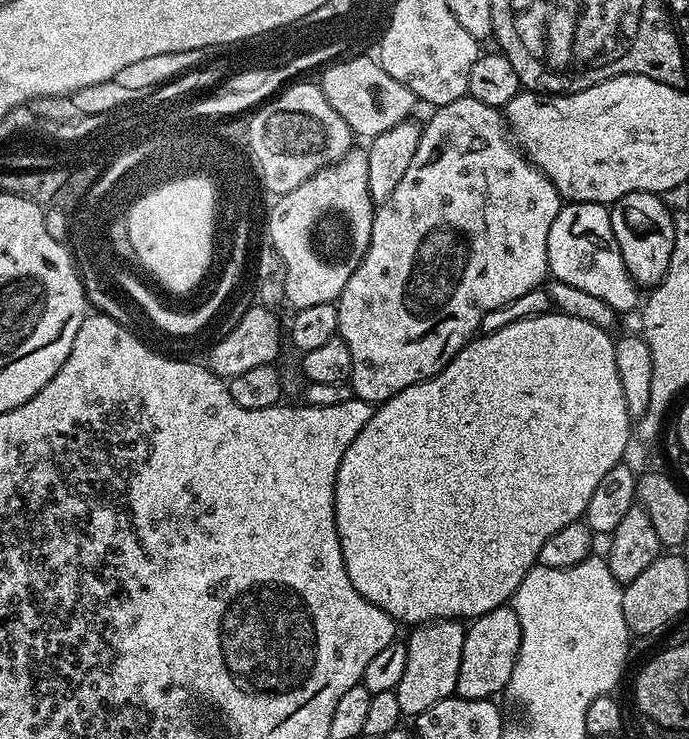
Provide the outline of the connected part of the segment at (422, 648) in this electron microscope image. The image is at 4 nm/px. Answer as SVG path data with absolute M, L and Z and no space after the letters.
M430 620L409 631L412 633L406 637L406 671L395 691L398 706L405 717L414 718L430 710L434 702L442 702L442 698L455 693L458 666L462 666L465 631L465 625L458 620Z

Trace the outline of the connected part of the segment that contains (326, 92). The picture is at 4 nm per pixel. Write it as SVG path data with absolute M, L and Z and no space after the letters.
M360 54L329 63L320 73L325 72L318 77L320 89L326 102L334 106L338 118L342 118L342 122L346 122L357 137L371 138L386 134L386 130L405 123L411 117L408 115L418 107L418 101L414 93L402 86L402 82L390 78L390 74L382 70L379 59L356 55Z

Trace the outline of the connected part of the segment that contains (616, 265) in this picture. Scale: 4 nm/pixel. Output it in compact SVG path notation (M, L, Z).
M565 203L558 218L554 218L554 226L550 226L546 254L549 273L555 279L566 282L566 286L578 286L578 290L586 290L586 294L602 298L602 302L606 302L606 306L610 306L617 314L637 311L642 292L626 270L626 262L622 262L622 250L618 250L612 229L612 214L605 205Z

